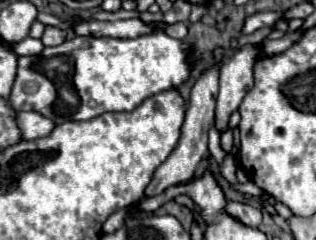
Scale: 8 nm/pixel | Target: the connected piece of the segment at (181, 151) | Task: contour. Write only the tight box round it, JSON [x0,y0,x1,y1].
[146,67,218,197]

